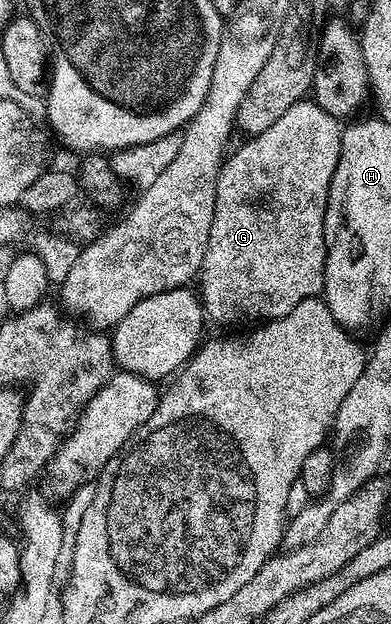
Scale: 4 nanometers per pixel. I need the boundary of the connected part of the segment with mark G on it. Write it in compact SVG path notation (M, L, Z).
M312 100L296 102L271 128L252 135L221 164L215 192L215 220L199 275L199 297L210 323L261 324L287 316L301 300L316 298L325 288L325 213L331 176L339 164L343 126Z

